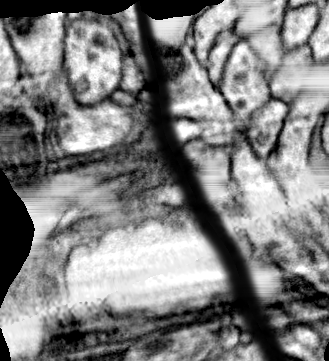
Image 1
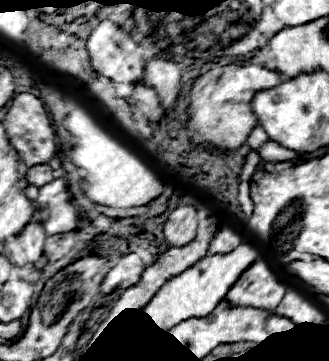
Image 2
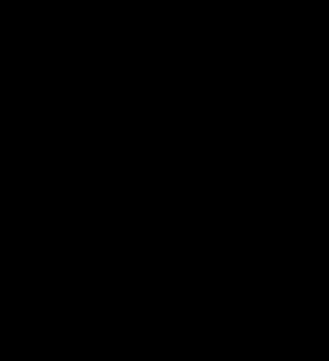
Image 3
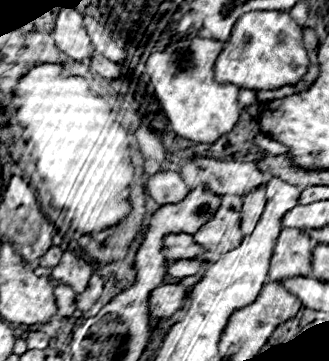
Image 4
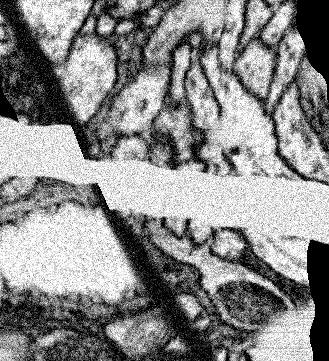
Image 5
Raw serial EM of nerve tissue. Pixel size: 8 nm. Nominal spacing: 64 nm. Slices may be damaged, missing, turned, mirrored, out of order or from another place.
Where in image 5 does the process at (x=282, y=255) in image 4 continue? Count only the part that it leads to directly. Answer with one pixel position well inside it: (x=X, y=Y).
(x=256, y=64)

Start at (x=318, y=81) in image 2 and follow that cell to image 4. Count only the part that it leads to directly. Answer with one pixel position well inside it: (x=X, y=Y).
(x=267, y=51)

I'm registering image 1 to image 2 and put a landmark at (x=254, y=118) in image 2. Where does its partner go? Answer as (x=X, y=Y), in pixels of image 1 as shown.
(x=107, y=102)

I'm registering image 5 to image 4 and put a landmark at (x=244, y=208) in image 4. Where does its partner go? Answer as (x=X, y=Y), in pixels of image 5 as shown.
(x=191, y=99)

